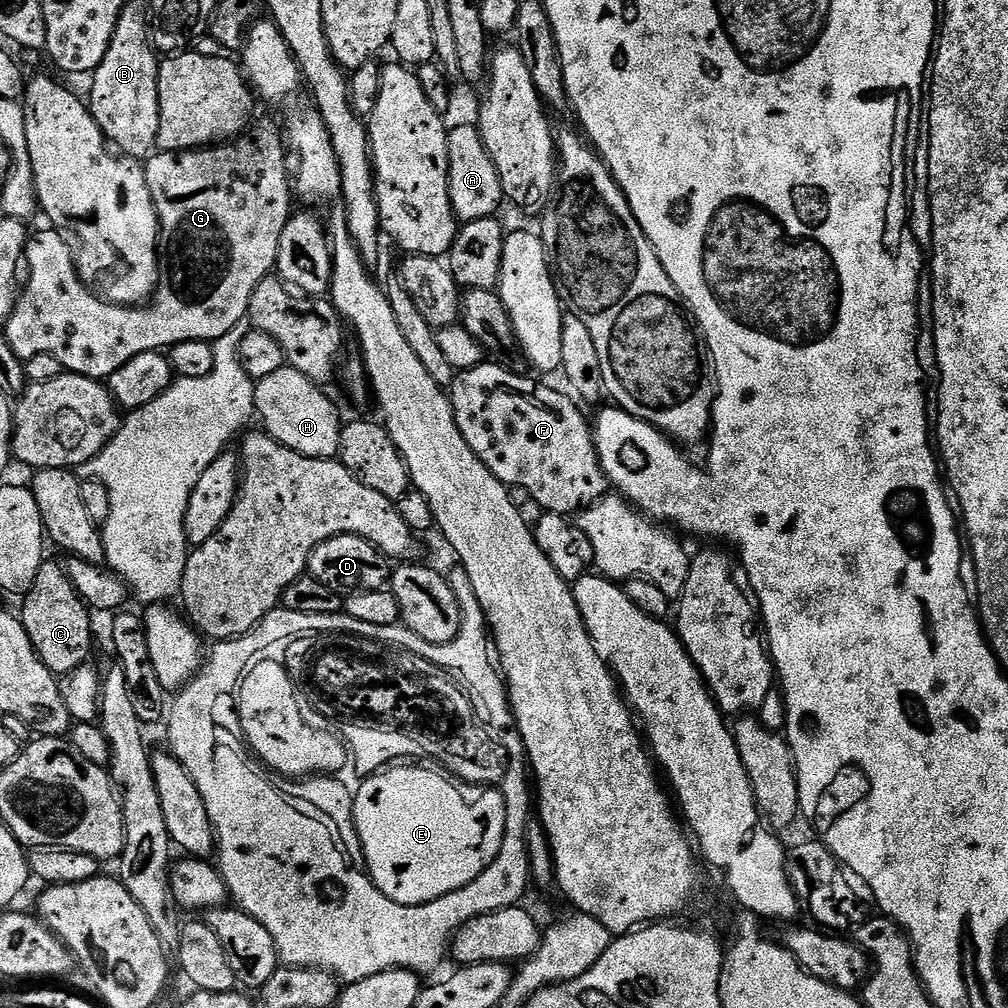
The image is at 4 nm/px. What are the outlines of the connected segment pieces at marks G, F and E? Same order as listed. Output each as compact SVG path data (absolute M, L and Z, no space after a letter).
M260 128L257 132L252 131L245 131L231 142L221 143L219 146L202 147L199 150L179 152L157 151L155 154L147 157L146 163L143 165L144 177L150 186L150 194L156 207L156 217L160 223L160 243L158 248L162 253L158 260L156 290L152 293L150 303L147 306L110 304L108 301L102 300L99 296L95 295L92 289L87 288L80 281L80 275L76 272L73 245L68 245L63 240L65 237L59 231L51 230L52 232L40 232L37 236L36 233L29 235L28 245L24 247L22 257L26 268L28 264L28 281L25 284L23 281L22 291L17 295L14 310L10 314L7 324L3 325L2 328L2 335L6 338L10 350L14 352L19 360L29 360L30 358L34 358L34 354L50 354L53 358L58 358L63 371L73 372L91 380L104 382L114 374L114 370L126 366L126 362L130 362L130 358L134 358L138 354L146 354L147 352L155 352L157 350L171 350L174 345L181 344L182 342L194 342L195 340L215 342L218 338L222 338L227 331L234 330L234 326L238 325L240 320L247 317L250 298L258 286L258 282L266 279L273 269L275 269L276 259L278 258L278 238L282 238L282 230L286 226L288 217L293 215L294 212L294 207L292 208L294 184L290 179L289 161L288 164L284 161L286 148L282 143L281 133L277 129L275 132L272 128Z
M485 362L477 368L456 373L450 385L450 399L458 430L462 430L462 438L466 438L476 457L509 489L521 488L528 492L529 498L545 513L563 517L579 514L603 499L610 488L597 457L589 417L587 420L580 413L581 405L571 395L563 396L552 388L539 388L534 381L512 372L515 371L499 363Z
M399 772L396 777L397 779L394 781L371 779L367 783L367 787L364 787L364 792L360 793L360 804L356 809L356 820L360 820L360 836L364 836L364 848L368 848L368 860L372 860L372 876L376 876L376 884L380 884L380 888L384 888L384 892L388 892L387 896L396 896L396 900L404 900L404 904L420 906L420 900L429 904L440 898L440 892L451 896L452 893L476 883L482 873L494 862L494 858L498 858L498 854L502 850L506 830L504 796L484 796L482 803L476 804L476 808L464 808L464 804L460 804L460 796L456 796L456 792L452 792L452 788L448 788L448 784L444 784L444 780L432 780L429 783L428 772L418 774L416 772Z

